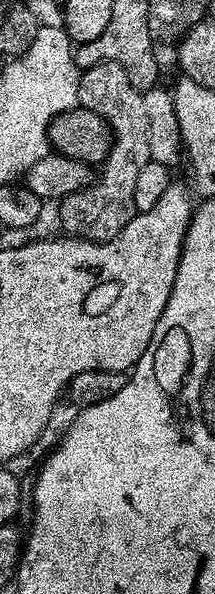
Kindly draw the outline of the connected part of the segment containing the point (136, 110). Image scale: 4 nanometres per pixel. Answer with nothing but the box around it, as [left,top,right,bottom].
[60,63,151,243]

